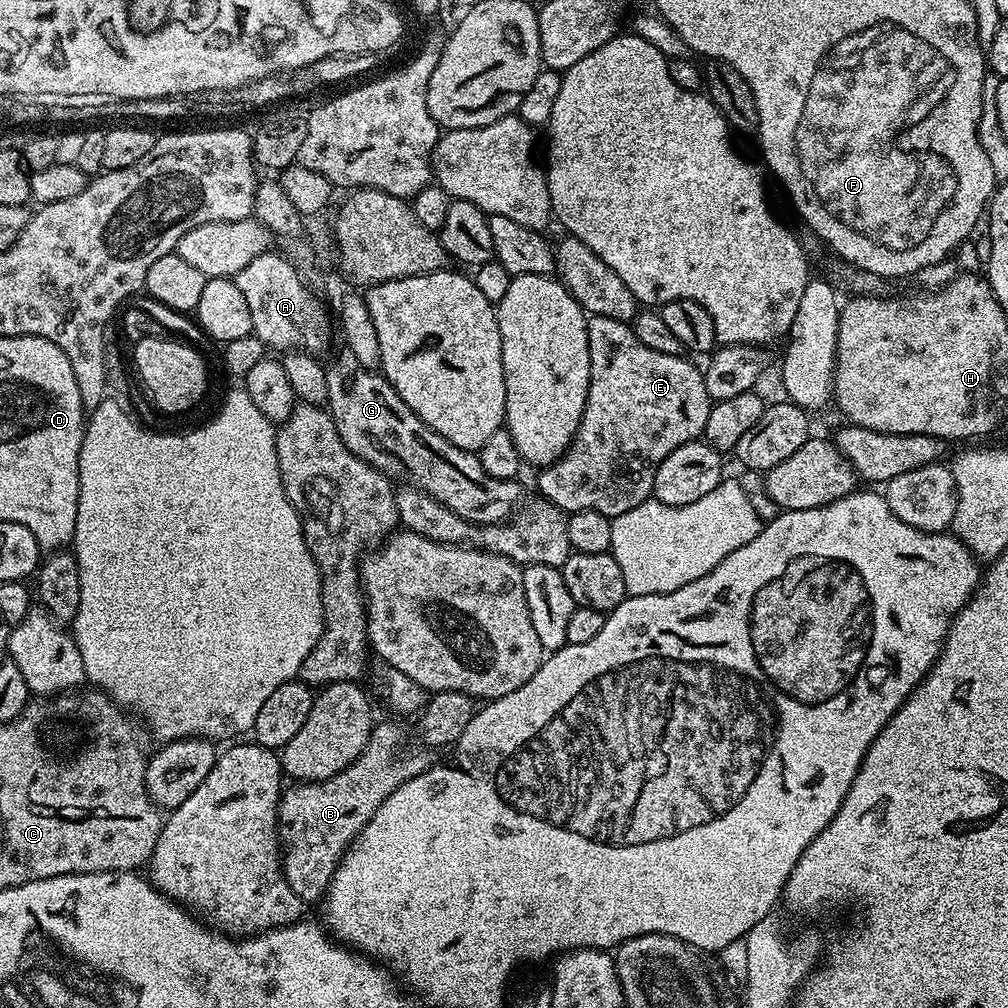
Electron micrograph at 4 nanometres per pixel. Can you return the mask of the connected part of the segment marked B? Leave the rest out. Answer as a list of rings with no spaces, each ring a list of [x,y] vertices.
[[[388,720],[385,724],[377,723],[368,739],[367,748],[353,764],[346,766],[346,770],[325,780],[292,782],[289,783],[289,788],[287,785],[281,791],[280,805],[276,811],[276,823],[280,838],[282,867],[285,878],[290,882],[290,890],[294,890],[294,894],[298,894],[300,900],[319,901],[323,897],[333,874],[336,873],[336,868],[340,865],[340,859],[370,822],[370,818],[374,818],[378,806],[382,806],[382,802],[386,802],[386,798],[390,798],[390,794],[394,794],[394,790],[398,790],[402,782],[432,767],[433,753],[427,747],[419,747],[412,749],[410,745],[404,745],[404,732],[394,721]]]

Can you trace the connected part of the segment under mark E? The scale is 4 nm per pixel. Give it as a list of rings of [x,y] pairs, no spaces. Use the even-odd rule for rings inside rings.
[[[588,316],[588,345],[590,346],[590,382],[588,397],[580,425],[568,449],[539,473],[539,495],[571,514],[578,510],[598,510],[609,518],[634,510],[652,496],[654,474],[658,466],[678,446],[701,439],[706,418],[710,418],[713,400],[708,397],[704,373],[683,355],[662,354],[650,350],[646,342],[636,337],[627,323],[614,318]]]

